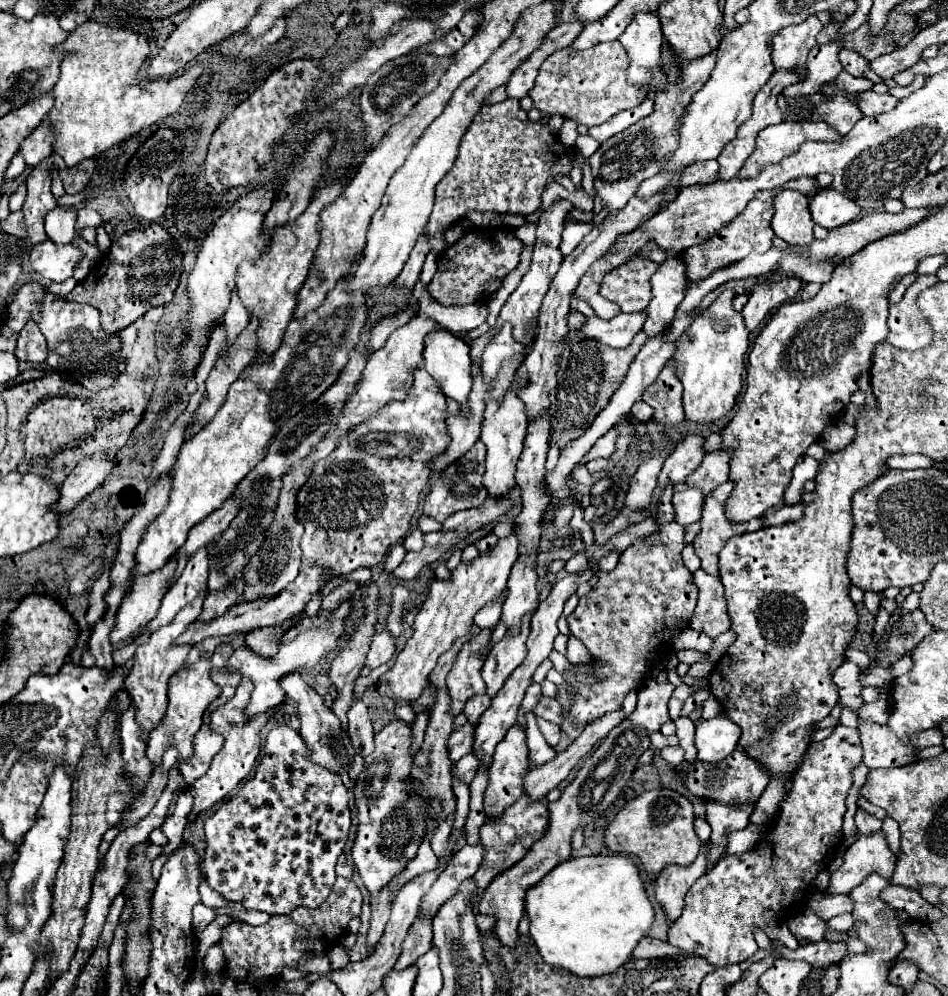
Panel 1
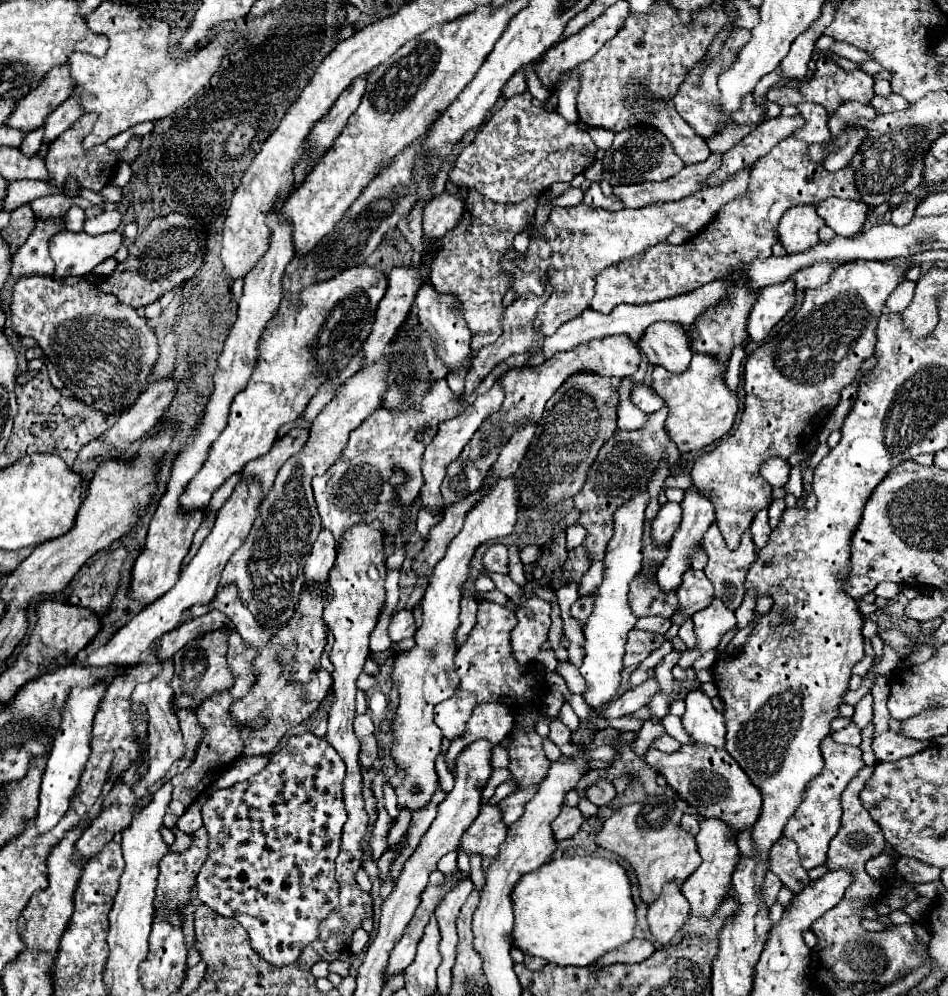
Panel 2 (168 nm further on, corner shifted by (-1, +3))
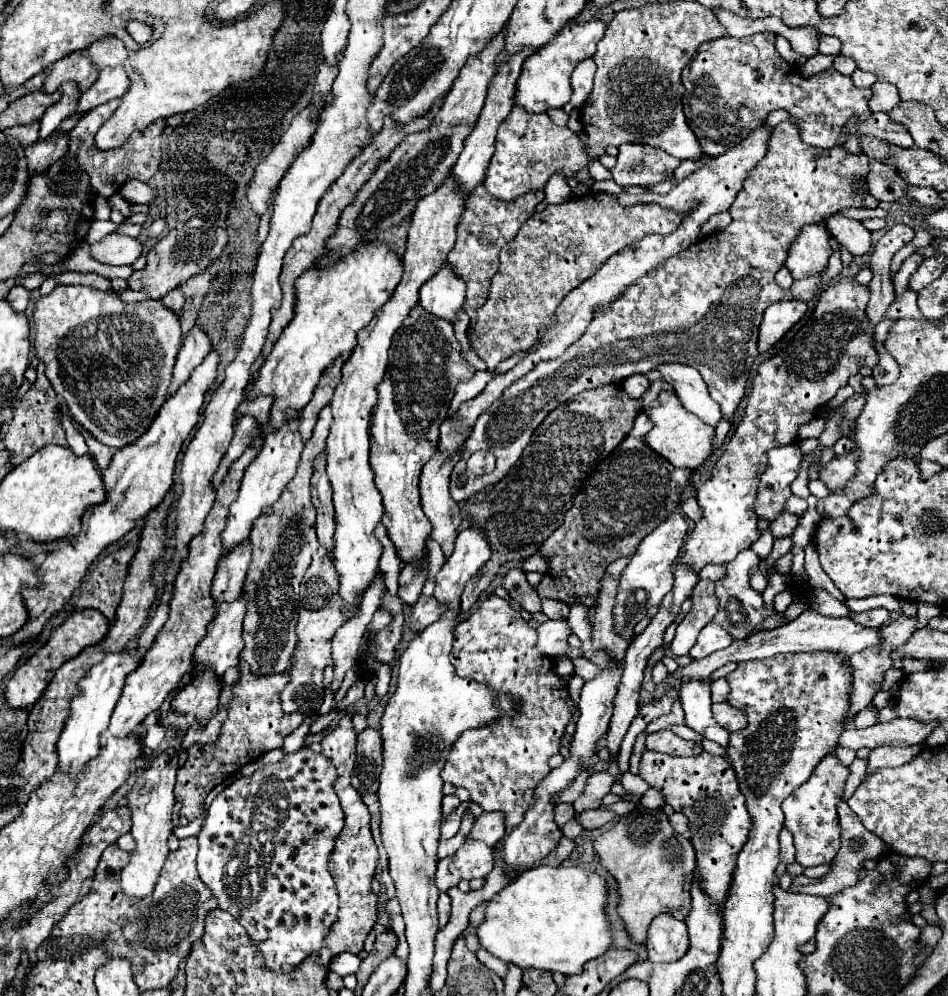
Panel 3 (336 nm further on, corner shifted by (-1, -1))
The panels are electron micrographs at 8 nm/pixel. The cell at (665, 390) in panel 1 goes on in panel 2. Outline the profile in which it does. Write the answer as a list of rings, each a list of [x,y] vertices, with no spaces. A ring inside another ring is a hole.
[[[662,408],[654,414],[648,414],[646,426],[638,430],[616,430],[614,436],[602,446],[596,462],[590,466],[584,488],[574,496],[574,508],[580,512],[576,524],[584,526],[588,532],[582,546],[592,562],[604,558],[606,544],[614,534],[614,510],[618,510],[618,506],[622,506],[622,502],[626,502],[626,498],[638,490],[638,486],[648,486],[650,470],[658,466],[658,458],[666,458],[668,466],[678,466],[680,452],[664,432],[666,414],[666,408]]]

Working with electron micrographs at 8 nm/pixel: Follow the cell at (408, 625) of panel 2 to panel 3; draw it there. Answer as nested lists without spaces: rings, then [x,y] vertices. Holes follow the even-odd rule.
[[[422,596],[414,606],[412,606],[412,614],[410,614],[410,630],[412,632],[422,632],[426,626],[430,626],[432,622],[436,622],[442,614],[442,606],[438,606],[436,598],[426,598]]]

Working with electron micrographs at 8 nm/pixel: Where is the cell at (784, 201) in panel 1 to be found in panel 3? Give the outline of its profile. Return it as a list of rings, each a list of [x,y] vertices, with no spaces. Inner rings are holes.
[[[806,224],[790,244],[786,268],[792,278],[806,278],[826,268],[832,254],[830,232],[824,224]]]

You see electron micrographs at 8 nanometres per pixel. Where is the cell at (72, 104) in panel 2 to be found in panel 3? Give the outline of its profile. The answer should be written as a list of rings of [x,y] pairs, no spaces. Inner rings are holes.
[[[106,68],[100,70],[98,80],[80,96],[78,106],[72,114],[86,114],[92,108],[110,102],[112,98],[120,98],[126,92],[128,78],[122,68]]]

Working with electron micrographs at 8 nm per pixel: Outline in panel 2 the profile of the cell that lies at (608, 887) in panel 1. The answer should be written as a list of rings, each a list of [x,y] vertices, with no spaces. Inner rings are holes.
[[[574,856],[574,858],[558,858],[544,864],[530,874],[524,874],[514,886],[514,930],[512,936],[516,946],[522,952],[532,956],[540,956],[550,964],[558,966],[590,966],[608,950],[618,948],[634,938],[636,916],[634,902],[630,892],[630,880],[626,870],[606,858],[594,856]]]

